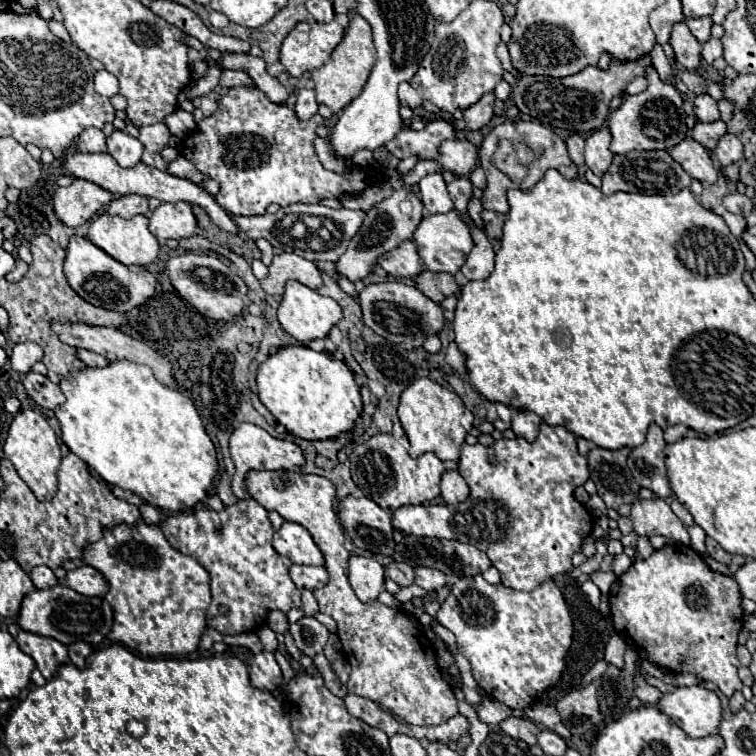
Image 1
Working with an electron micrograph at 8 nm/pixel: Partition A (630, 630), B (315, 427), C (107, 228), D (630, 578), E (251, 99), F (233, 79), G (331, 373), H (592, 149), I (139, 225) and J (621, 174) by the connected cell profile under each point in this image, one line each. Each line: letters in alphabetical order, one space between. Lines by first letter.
A D
B G
C I
E
F
H
J

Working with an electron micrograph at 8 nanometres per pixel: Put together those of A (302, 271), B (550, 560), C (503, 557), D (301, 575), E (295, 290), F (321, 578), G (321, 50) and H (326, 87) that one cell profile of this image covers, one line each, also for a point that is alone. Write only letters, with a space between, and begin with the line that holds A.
A
B C
D F
E
G
H

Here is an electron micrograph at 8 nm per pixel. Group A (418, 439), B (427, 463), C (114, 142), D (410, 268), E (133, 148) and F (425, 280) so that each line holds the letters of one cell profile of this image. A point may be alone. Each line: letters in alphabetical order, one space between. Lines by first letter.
A
B
C E
D
F

